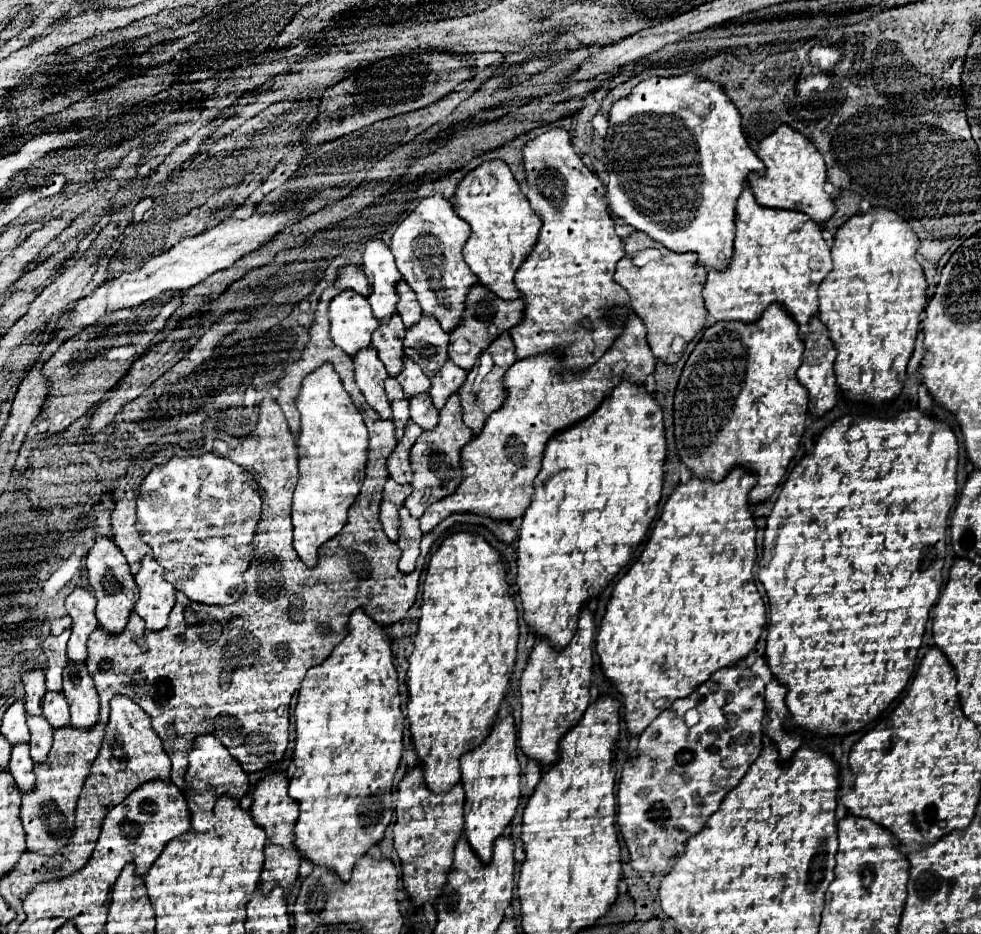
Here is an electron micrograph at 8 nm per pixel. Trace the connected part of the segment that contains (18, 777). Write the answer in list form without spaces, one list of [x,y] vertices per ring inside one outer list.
[[[16,744],[12,748],[12,760],[10,760],[10,774],[16,780],[16,786],[22,794],[32,792],[36,784],[34,776],[34,762],[28,756],[28,744]]]

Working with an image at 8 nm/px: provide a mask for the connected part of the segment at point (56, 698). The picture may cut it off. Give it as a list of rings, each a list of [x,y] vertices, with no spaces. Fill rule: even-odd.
[[[48,692],[42,706],[44,706],[44,718],[50,722],[52,728],[70,726],[70,712],[68,712],[68,704],[64,700],[64,694]]]

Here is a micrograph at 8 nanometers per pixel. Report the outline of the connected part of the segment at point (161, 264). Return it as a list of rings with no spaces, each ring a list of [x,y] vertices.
[[[294,208],[290,212],[252,214],[248,220],[230,218],[226,222],[218,224],[216,228],[206,230],[200,236],[184,238],[168,252],[148,260],[148,264],[144,264],[144,268],[140,268],[140,272],[126,272],[120,278],[104,282],[102,286],[94,288],[94,292],[90,296],[76,300],[74,310],[66,312],[60,318],[60,324],[58,324],[60,330],[56,330],[54,336],[58,336],[58,342],[64,342],[64,340],[72,338],[74,334],[82,332],[84,328],[88,328],[90,324],[94,324],[96,320],[100,320],[102,316],[106,316],[108,312],[140,306],[146,300],[160,296],[162,292],[168,292],[168,290],[188,290],[188,288],[200,284],[202,280],[206,280],[210,274],[230,268],[236,260],[258,250],[268,240],[272,240],[276,234],[280,234],[288,224],[292,224],[300,218],[302,218],[302,208]]]

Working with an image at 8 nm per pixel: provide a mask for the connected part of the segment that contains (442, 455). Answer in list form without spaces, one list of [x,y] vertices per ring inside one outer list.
[[[452,396],[452,400],[448,400],[444,412],[440,412],[440,424],[432,432],[424,432],[410,450],[414,482],[412,482],[412,496],[404,502],[404,506],[410,510],[410,514],[414,518],[420,518],[430,504],[456,492],[456,488],[460,486],[460,482],[464,478],[462,470],[460,470],[460,452],[468,444],[468,440],[472,440],[472,436],[474,436],[472,430],[468,430],[466,424],[462,422],[460,398]]]

